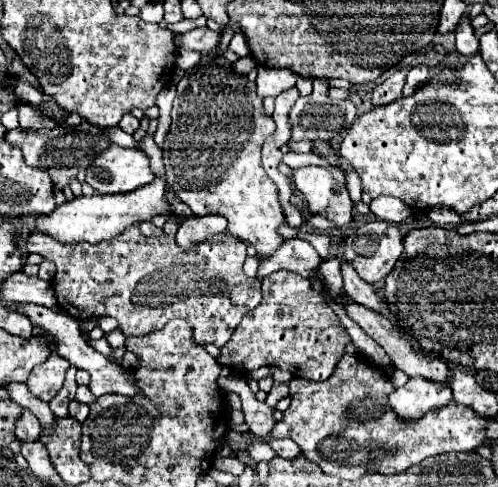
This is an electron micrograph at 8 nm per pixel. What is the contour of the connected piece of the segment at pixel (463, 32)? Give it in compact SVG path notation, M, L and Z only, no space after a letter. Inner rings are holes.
M464 18L462 24L456 28L456 50L462 56L474 56L478 48L480 48L480 42L474 36L474 28L470 26L470 20Z

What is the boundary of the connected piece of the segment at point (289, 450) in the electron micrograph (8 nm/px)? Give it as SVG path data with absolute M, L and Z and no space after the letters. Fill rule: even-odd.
M274 440L270 446L276 450L276 454L280 458L286 458L286 460L294 460L294 458L298 458L302 454L300 446L296 442L292 442L292 440Z

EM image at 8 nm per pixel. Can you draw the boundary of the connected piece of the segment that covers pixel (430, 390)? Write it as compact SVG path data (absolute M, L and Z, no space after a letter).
M422 376L410 378L402 388L396 388L390 394L390 406L400 418L408 422L418 420L428 410L440 408L450 400L452 400L452 390L448 384L432 382Z

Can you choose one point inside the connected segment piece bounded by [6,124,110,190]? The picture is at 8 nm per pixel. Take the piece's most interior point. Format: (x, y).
(62, 152)

